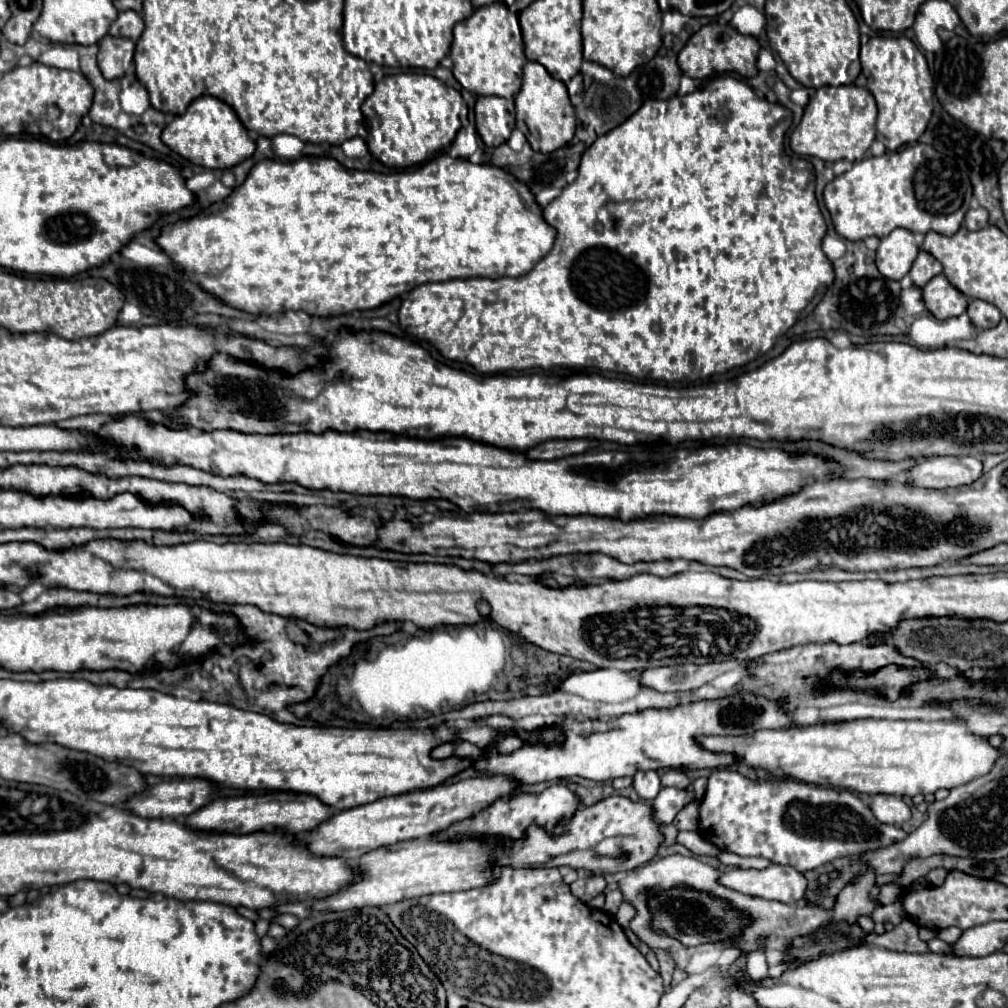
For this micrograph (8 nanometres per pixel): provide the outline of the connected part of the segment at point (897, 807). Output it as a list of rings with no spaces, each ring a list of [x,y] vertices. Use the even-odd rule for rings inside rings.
[[[875,795],[871,799],[871,811],[881,823],[889,825],[901,825],[911,819],[911,809],[909,805],[897,797],[897,795]]]

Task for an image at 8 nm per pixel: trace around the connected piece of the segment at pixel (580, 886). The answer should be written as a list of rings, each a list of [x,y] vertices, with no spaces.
[[[581,873],[579,879],[575,883],[571,883],[573,895],[577,899],[581,899],[583,903],[589,903],[593,897],[603,893],[605,887],[607,887],[605,877],[603,875],[591,875],[591,873]]]

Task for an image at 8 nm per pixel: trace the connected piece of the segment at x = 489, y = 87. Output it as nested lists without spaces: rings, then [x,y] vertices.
[[[491,3],[489,7],[479,7],[475,13],[459,21],[453,27],[451,43],[453,75],[463,89],[475,95],[497,95],[511,99],[521,89],[523,65],[527,63],[521,41],[521,27],[518,15],[507,9],[505,3]]]

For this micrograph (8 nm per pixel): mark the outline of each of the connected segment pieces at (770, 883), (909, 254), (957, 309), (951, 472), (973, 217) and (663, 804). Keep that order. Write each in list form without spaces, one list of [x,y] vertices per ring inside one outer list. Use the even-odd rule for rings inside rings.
[[[771,865],[761,871],[733,867],[731,871],[723,871],[717,881],[743,895],[775,899],[789,905],[793,901],[801,901],[807,891],[807,879],[803,873],[785,865]]]
[[[893,229],[887,237],[881,239],[879,247],[877,247],[877,269],[881,271],[881,275],[885,275],[887,279],[903,279],[911,265],[913,259],[917,257],[919,247],[913,241],[913,233],[907,229]]]
[[[935,275],[923,287],[923,303],[937,319],[949,319],[965,313],[969,299],[953,287],[945,275]]]
[[[929,457],[909,471],[909,483],[917,483],[917,487],[949,489],[949,487],[971,485],[981,477],[981,473],[983,473],[983,463],[977,457]]]
[[[977,207],[977,209],[969,209],[967,215],[965,215],[965,227],[969,231],[977,231],[977,229],[983,229],[987,225],[987,211],[983,207]]]
[[[663,787],[659,795],[651,801],[651,811],[657,823],[669,825],[675,819],[677,811],[685,807],[685,803],[693,801],[693,791],[677,789],[677,787]]]

